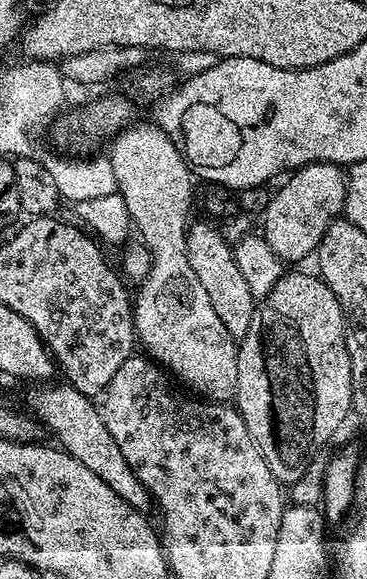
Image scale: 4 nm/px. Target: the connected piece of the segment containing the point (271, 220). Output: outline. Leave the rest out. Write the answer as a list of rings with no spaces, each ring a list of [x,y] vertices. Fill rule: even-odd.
[[[318,163],[303,165],[300,169],[290,172],[288,177],[289,182],[265,205],[265,230],[263,230],[265,242],[269,244],[271,251],[275,251],[275,255],[285,263],[301,261],[304,257],[312,258],[316,254],[327,227],[331,227],[331,223],[342,216],[345,208],[347,173],[342,166]]]

